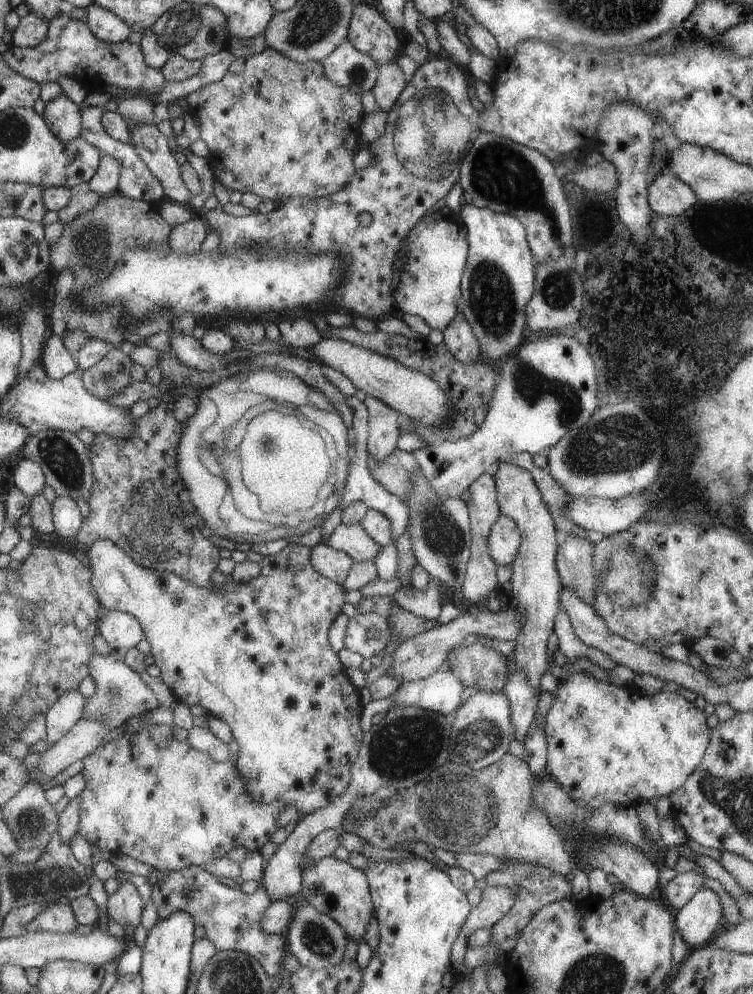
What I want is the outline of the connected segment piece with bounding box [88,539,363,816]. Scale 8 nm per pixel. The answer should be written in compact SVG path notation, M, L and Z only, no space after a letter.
M98 539L89 550L88 558L93 568L93 585L97 588L104 607L112 611L124 611L133 614L141 621L145 629L145 638L150 641L153 662L160 668L162 680L172 690L173 696L178 702L191 707L200 704L208 715L220 718L231 728L234 740L238 743L238 760L236 766L240 769L242 778L245 779L249 795L259 803L278 801L286 806L292 804L299 808L303 815L313 813L315 810L328 806L349 786L353 762L357 760L360 752L360 740L362 740L362 728L360 728L360 694L348 680L344 665L338 654L328 644L328 628L332 620L340 614L342 604L347 602L346 592L342 584L334 582L323 576L312 563L310 547L303 547L294 543L288 543L278 554L266 555L261 565L260 576L247 583L234 583L214 585L214 588L197 587L196 585L181 579L178 575L166 571L152 571L134 562L133 558L116 541L112 539Z

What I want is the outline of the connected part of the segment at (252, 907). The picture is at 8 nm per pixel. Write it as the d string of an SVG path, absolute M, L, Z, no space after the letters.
M190 865L177 871L165 871L163 879L153 885L151 900L157 906L159 920L174 911L186 911L193 915L204 936L208 937L218 951L238 951L257 959L272 977L278 974L284 950L284 936L268 934L261 927L265 910L273 904L269 892L260 884L252 894L235 890L218 881L218 876L200 865Z

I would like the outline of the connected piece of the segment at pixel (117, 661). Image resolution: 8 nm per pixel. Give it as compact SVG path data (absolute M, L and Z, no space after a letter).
M115 650L110 654L96 654L91 662L92 676L98 690L89 698L85 717L104 721L111 729L129 722L132 717L154 710L159 706L156 694L142 681L140 675L127 663L126 651Z

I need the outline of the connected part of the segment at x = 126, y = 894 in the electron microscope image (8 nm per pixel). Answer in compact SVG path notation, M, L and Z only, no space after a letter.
M121 881L121 889L109 897L108 912L122 926L130 924L136 928L141 923L141 912L144 909L142 896L134 883Z

